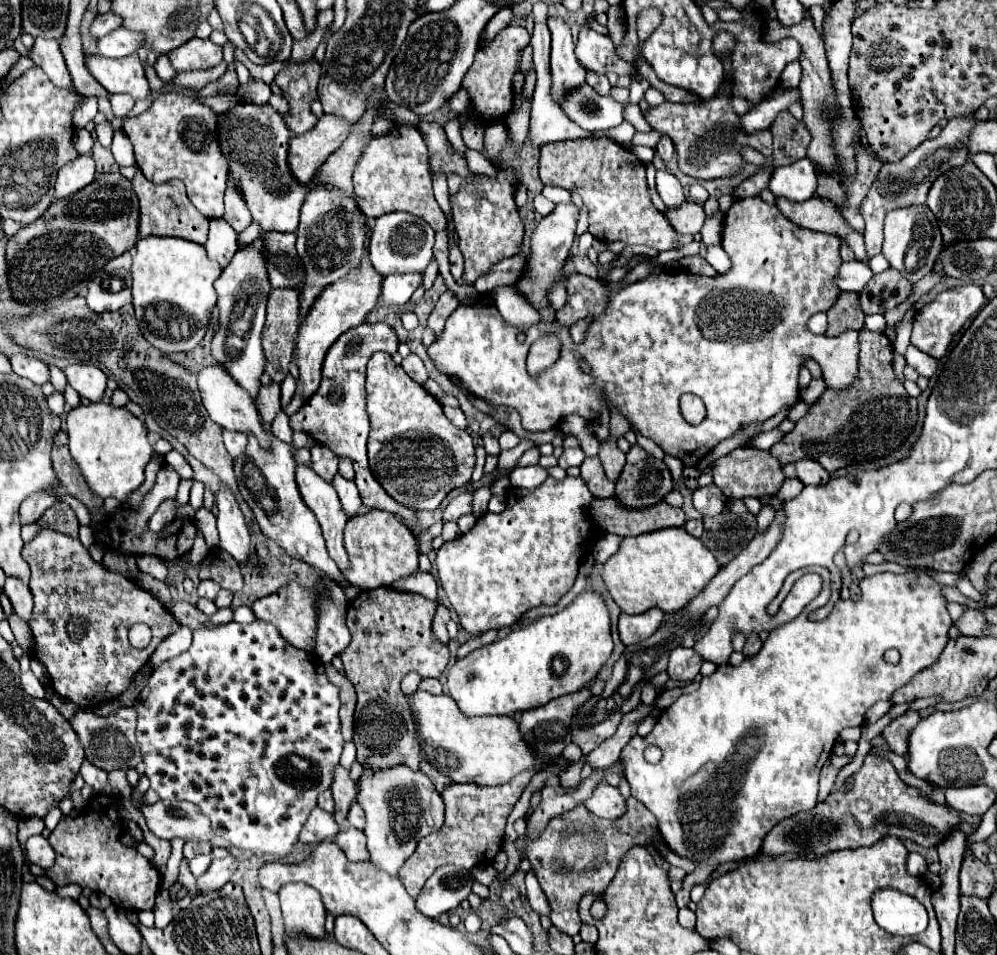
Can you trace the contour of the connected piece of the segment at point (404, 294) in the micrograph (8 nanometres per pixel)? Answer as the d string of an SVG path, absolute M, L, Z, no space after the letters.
M421 274L387 276L383 280L383 302L385 306L403 306L421 282Z

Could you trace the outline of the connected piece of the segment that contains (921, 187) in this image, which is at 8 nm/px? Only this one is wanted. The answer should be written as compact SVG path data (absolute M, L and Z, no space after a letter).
M973 116L953 118L943 128L939 138L927 140L925 144L921 144L919 148L915 148L913 152L909 152L903 160L899 160L895 164L881 166L869 194L865 196L865 200L859 206L859 212L865 220L863 236L865 236L865 248L867 248L869 258L873 258L881 252L881 244L883 244L881 228L883 228L883 218L889 210L905 208L905 206L913 206L913 204L925 204L927 202L927 192L929 192L931 184L937 180L937 176L945 174L949 168L963 166L963 162L969 158L967 138L969 138L969 130L973 126L975 126Z

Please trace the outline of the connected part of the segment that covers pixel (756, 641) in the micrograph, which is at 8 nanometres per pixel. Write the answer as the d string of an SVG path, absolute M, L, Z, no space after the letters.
M752 634L746 641L743 648L743 654L745 657L753 656L759 652L763 642L756 634Z

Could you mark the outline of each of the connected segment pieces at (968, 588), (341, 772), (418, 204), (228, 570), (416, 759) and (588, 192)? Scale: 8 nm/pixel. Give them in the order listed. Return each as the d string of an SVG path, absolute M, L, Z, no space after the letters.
M961 578L959 582L957 582L957 588L965 594L965 596L969 596L969 598L973 598L975 602L981 602L981 594L973 588L973 584L971 584L971 580L967 580L967 578Z
M343 766L335 768L335 782L333 782L331 790L333 790L333 800L335 800L335 814L333 816L335 816L335 822L343 828L347 822L347 812L357 796L357 786L349 778L349 770L345 770Z
M395 124L387 136L373 138L353 172L353 186L357 206L367 218L405 210L421 216L435 232L447 228L447 220L433 196L427 146L417 128Z
M223 548L209 550L207 558L199 566L199 578L201 580L215 580L221 588L239 592L243 588L243 576L237 566L237 562L223 552Z
M395 588L363 590L349 602L347 628L351 630L353 640L339 656L345 674L357 692L353 742L357 746L357 760L363 766L389 768L405 764L411 770L419 770L421 748L411 708L399 682L407 672L438 678L449 662L447 644L443 644L431 630L435 608L435 600Z
M609 138L559 140L551 144L543 144L541 158L539 158L539 176L541 182L547 186L559 186L565 190L579 192L583 204L589 208L589 232L601 242L621 240L625 244L643 244L655 250L671 250L675 242L679 242L679 246L685 246L694 240L689 234L675 232L675 228L667 222L667 218L651 204L651 198L647 194L647 178L645 178L643 162L633 152L625 150L623 146L615 144Z

